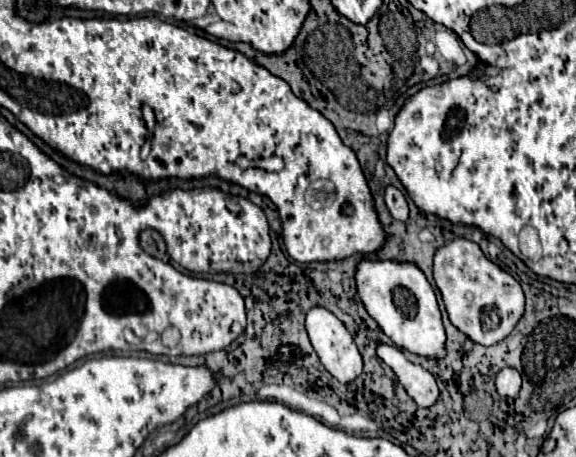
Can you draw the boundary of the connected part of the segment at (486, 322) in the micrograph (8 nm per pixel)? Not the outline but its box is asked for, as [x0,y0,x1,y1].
[433,238,525,346]

